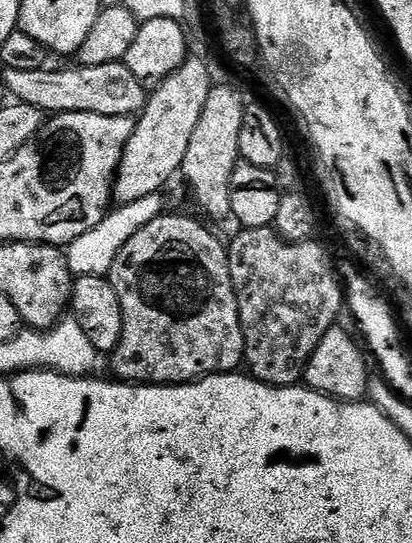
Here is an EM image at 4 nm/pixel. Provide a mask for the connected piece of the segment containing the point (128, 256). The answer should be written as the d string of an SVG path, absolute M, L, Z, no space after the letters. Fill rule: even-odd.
M165 215L146 223L138 235L118 251L118 255L112 264L110 280L114 291L118 295L118 303L122 307L122 339L118 347L110 354L115 380L125 383L143 383L145 385L189 385L191 381L198 381L202 377L211 377L214 373L235 373L245 364L244 360L244 336L242 335L242 323L238 315L238 299L234 295L234 283L230 279L230 263L225 242L219 241L204 225L199 225L192 217L171 217Z

